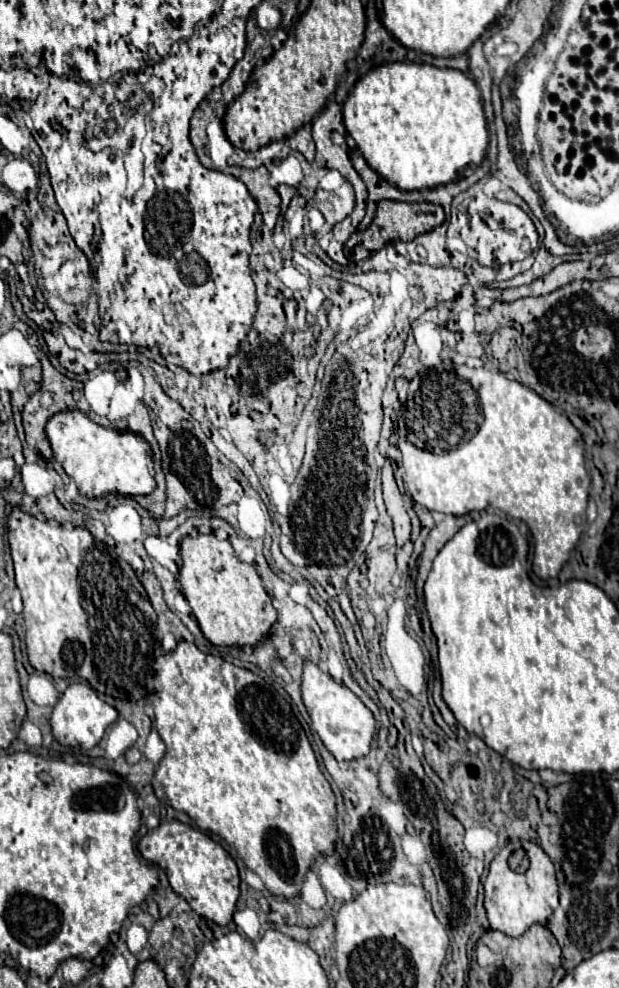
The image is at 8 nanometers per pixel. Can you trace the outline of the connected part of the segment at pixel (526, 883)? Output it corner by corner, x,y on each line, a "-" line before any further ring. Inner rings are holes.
512,841
494,857
494,861
490,863
490,873
484,881
484,891
486,891
484,907
489,926
510,937
520,937
534,923
546,925
546,919
559,906
555,867
548,859
548,855
532,841
-
518,847
522,847
530,859
530,867
526,869
526,873
514,873
508,867
508,857

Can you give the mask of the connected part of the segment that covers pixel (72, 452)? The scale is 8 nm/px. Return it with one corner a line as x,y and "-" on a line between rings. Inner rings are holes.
82,411
56,413
46,425
52,443
54,459
74,479
84,497
104,497
108,493
120,495
150,495
156,489
154,461
150,445
130,431
104,429
90,421

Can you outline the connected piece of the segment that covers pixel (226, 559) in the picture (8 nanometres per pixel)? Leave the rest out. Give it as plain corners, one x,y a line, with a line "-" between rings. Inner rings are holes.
214,533
186,537
180,545
180,555
184,561
178,577
182,593
190,603
204,637
212,645
256,645
270,633
278,613
262,587
260,575
252,565
242,563
236,557
230,541
220,541

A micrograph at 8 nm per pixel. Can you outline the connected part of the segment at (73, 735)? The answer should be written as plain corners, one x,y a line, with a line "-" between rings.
74,683
62,693
58,703
54,705
50,723
52,723
54,739
60,745
76,747
76,749
92,749
104,737
106,727
112,725
116,719
118,719
118,711
106,701
102,701
92,687
84,683

